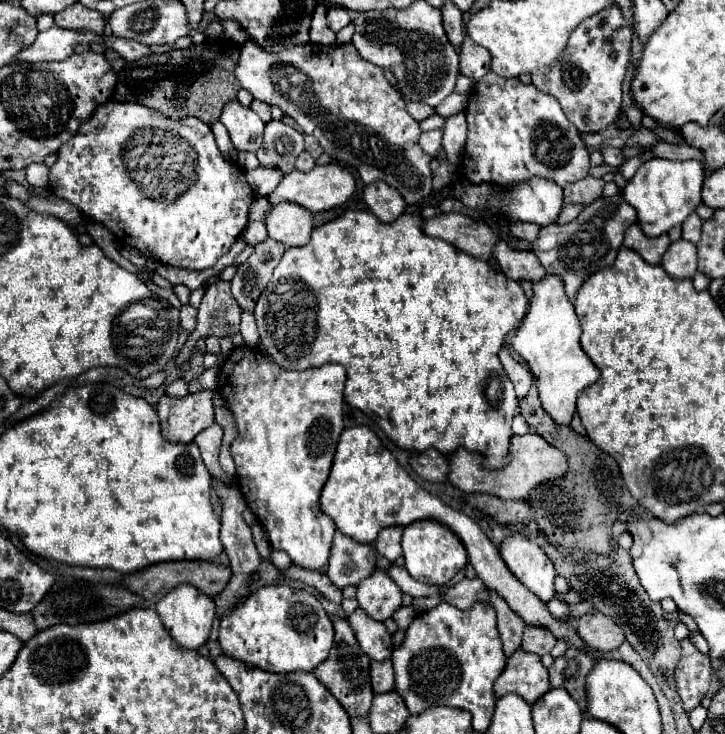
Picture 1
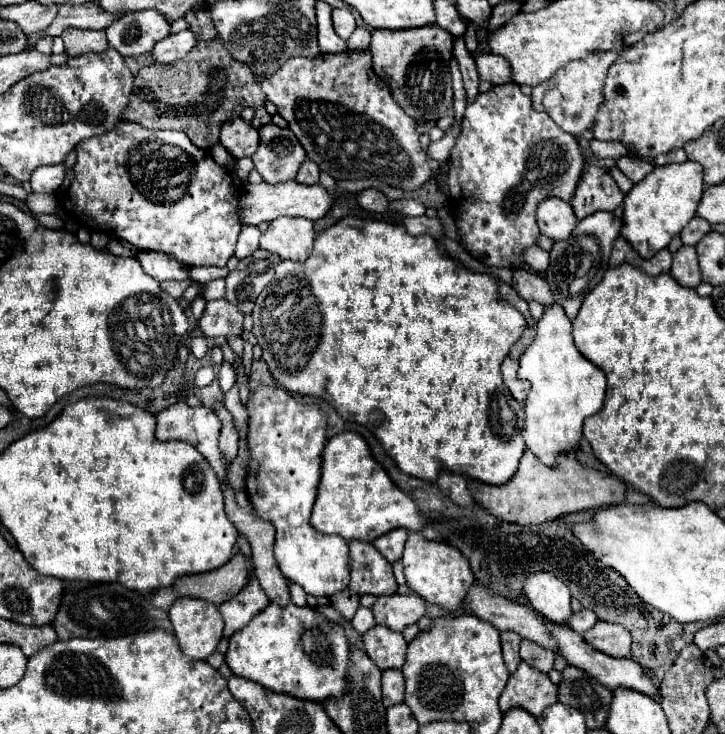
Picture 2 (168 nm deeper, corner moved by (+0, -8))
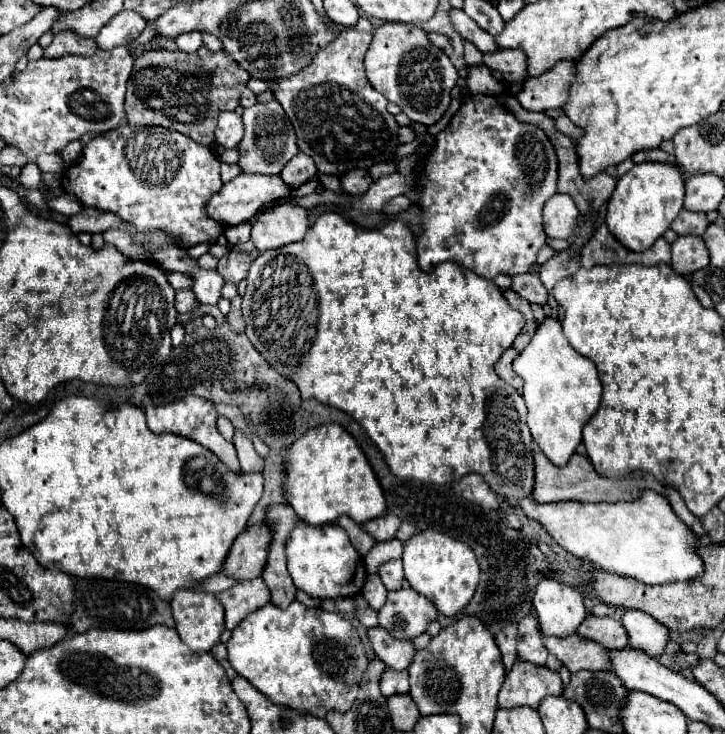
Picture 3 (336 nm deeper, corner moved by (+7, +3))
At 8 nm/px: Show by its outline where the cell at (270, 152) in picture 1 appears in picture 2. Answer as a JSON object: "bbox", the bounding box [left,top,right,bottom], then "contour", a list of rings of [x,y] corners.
{"bbox":[252,124,306,182],"contour":[[[266,124],[258,128],[260,146],[252,156],[254,168],[264,182],[288,182],[296,178],[300,164],[306,160],[306,152],[288,128]]]}

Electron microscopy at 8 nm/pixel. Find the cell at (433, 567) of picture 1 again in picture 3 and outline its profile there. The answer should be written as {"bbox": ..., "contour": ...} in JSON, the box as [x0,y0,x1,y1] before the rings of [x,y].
{"bbox":[403,529,479,617],"contour":[[[435,529],[415,533],[403,543],[403,569],[409,585],[433,601],[437,611],[447,617],[457,615],[469,603],[479,581],[479,563],[473,551],[465,543]]]}

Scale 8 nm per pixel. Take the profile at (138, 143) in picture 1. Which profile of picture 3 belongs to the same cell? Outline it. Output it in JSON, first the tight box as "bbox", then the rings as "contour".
{"bbox":[63,125,225,249],"contour":[[[119,125],[113,131],[95,135],[89,143],[83,145],[81,161],[77,161],[77,165],[73,165],[63,179],[63,191],[75,195],[85,207],[95,207],[99,211],[119,215],[137,231],[147,233],[161,229],[173,235],[179,247],[189,249],[201,243],[215,243],[225,229],[223,223],[213,221],[205,213],[209,197],[213,197],[213,193],[221,189],[221,183],[223,181],[219,177],[219,159],[211,153],[209,147],[203,147],[191,137],[165,127]]]}

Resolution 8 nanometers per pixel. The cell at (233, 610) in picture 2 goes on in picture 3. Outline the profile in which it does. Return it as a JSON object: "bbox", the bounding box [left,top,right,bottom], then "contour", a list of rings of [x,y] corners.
{"bbox":[221,577,269,631],"contour":[[[257,577],[251,583],[233,585],[221,599],[225,599],[225,629],[231,631],[245,615],[269,603],[269,593],[265,583]]]}

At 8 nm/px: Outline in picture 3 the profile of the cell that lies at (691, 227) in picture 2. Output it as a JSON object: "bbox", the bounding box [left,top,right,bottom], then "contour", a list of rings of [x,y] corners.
{"bbox":[671,209,707,235],"contour":[[[681,209],[681,213],[677,215],[677,219],[673,221],[671,229],[677,235],[703,235],[707,229],[707,219],[703,213],[693,213],[687,209]]]}

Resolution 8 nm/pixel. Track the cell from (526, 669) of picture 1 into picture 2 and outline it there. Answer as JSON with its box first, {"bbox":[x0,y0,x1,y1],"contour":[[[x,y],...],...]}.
{"bbox":[500,662,558,716],"contour":[[[520,662],[520,668],[508,678],[508,684],[500,696],[500,710],[524,708],[532,716],[540,716],[542,710],[558,702],[558,686],[552,684],[548,674]]]}

